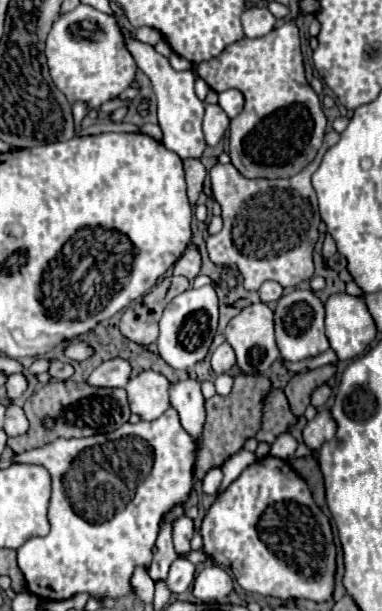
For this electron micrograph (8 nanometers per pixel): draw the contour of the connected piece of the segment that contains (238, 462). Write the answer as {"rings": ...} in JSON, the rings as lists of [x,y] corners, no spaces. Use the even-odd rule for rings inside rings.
{"rings":[[[240,450],[234,456],[230,456],[230,460],[226,460],[226,464],[222,464],[222,472],[224,472],[224,480],[220,484],[220,490],[224,490],[232,480],[236,480],[240,476],[240,472],[256,462],[256,454],[248,452],[248,450]]]}

